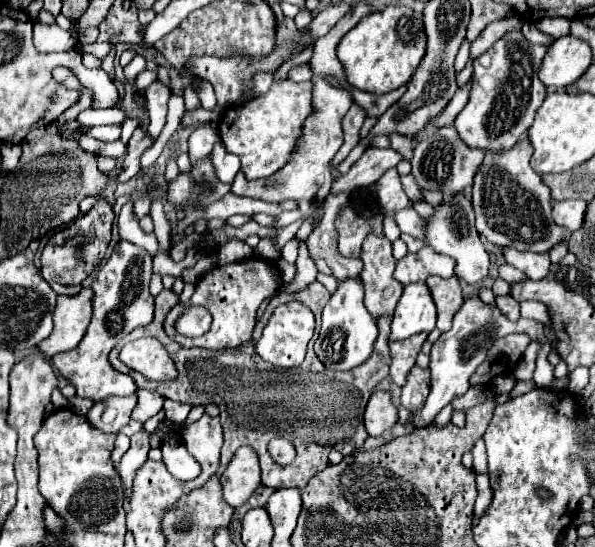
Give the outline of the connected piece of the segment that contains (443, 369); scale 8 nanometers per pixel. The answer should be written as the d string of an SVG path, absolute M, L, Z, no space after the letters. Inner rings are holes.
M468 296L464 298L462 308L456 312L454 320L452 320L452 328L448 332L444 332L432 346L432 360L430 360L430 378L432 378L432 390L428 400L424 402L422 410L418 410L418 414L410 416L410 422L414 428L426 428L436 414L450 404L454 398L462 396L468 388L470 388L470 376L474 374L474 370L484 362L486 352L490 350L490 346L494 344L494 340L506 336L508 332L524 332L530 336L532 342L540 344L538 350L538 366L534 370L534 382L550 388L554 384L554 366L548 364L548 354L552 350L548 338L544 336L544 324L538 320L528 320L528 318L518 318L518 320L510 320L506 318L504 312L500 312L496 306L484 304L478 296Z

